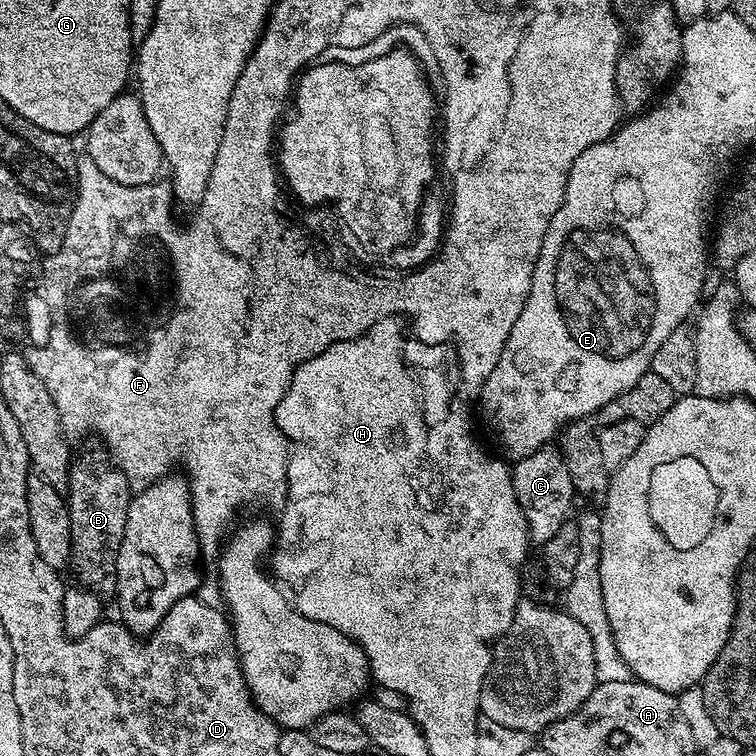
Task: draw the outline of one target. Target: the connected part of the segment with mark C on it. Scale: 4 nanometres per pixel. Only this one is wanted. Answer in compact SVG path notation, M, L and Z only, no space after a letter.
M545 446L534 454L523 456L511 465L511 469L514 494L518 494L522 514L526 514L529 541L533 545L542 546L569 523L568 511L572 508L572 500L574 501L570 470L563 454L552 446Z

